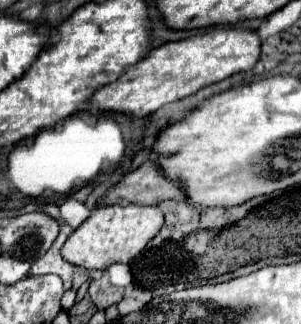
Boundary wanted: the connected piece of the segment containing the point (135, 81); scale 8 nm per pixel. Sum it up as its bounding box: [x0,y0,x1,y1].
[88,29,260,117]

